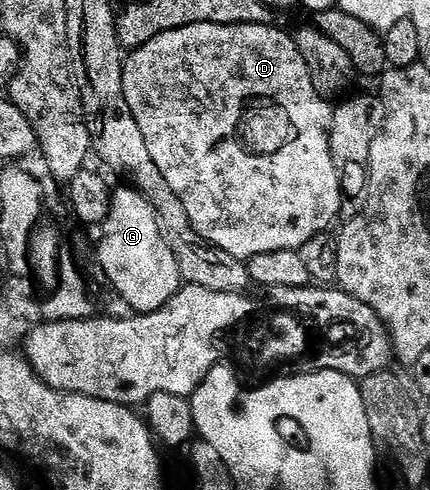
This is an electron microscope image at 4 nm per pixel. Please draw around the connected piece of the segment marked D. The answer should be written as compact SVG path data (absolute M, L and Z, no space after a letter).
M196 24L183 26L179 30L167 30L151 38L151 42L147 42L142 48L132 49L124 57L123 94L126 109L139 126L139 134L143 134L143 142L147 146L147 154L151 154L151 162L159 166L159 174L163 174L167 186L171 186L171 190L179 198L197 237L211 247L248 262L257 255L299 250L311 238L322 235L328 229L325 227L336 218L337 211L341 208L341 184L337 181L338 165L329 150L331 108L330 105L325 105L328 103L316 92L307 65L289 32L280 32L273 24Z

